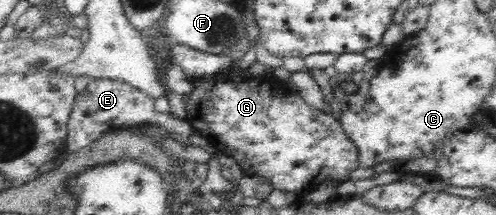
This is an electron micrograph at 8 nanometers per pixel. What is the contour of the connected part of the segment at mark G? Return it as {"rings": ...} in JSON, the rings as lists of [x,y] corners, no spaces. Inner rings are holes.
{"rings":[[[220,71],[200,79],[190,79],[190,82],[190,93],[181,98],[186,111],[184,120],[194,132],[208,139],[217,153],[232,157],[243,175],[262,177],[272,184],[272,189],[303,196],[328,180],[338,183],[352,180],[351,173],[360,168],[357,145],[348,137],[340,122],[333,115],[310,107],[302,96],[274,76],[251,76],[234,83],[227,71]]]}

